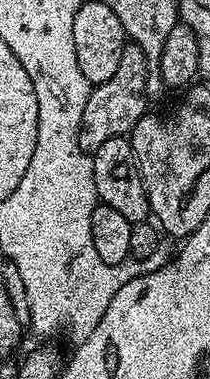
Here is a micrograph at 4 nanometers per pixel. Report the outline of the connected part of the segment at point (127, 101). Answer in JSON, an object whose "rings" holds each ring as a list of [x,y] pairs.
{"rings":[[[133,44],[126,45],[124,52],[120,52],[120,65],[114,75],[97,83],[90,91],[88,104],[84,104],[84,120],[80,120],[78,133],[82,150],[93,152],[108,140],[125,138],[129,135],[130,129],[141,120],[143,114],[147,113],[146,85],[151,70],[144,52],[140,52],[140,48]]]}

